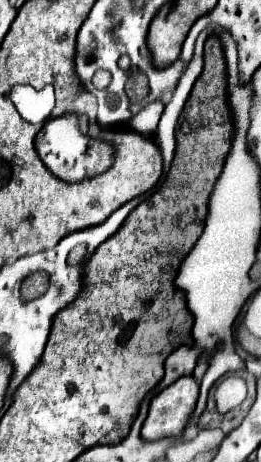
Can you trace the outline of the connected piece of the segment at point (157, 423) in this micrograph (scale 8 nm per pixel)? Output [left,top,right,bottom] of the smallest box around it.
[141,376,199,442]

